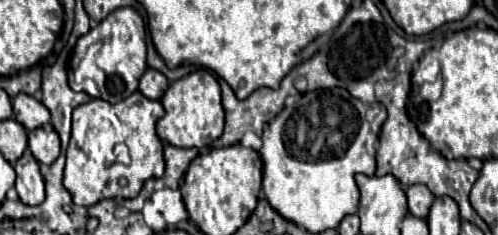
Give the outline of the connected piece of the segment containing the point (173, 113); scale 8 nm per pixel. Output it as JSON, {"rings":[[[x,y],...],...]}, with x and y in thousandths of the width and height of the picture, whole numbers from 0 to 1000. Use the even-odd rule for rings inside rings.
{"rings":[[[398,294],[357,345],[349,345],[329,413],[325,455],[333,489],[313,523],[313,566],[325,600],[349,626],[406,634],[438,591],[450,557],[450,464],[442,438],[442,362],[418,294]]]}

